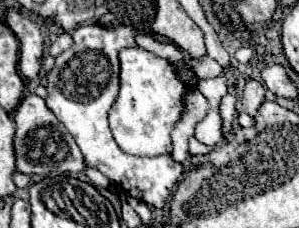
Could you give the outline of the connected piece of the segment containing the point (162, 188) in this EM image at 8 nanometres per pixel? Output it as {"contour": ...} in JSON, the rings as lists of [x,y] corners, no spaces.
{"contour":[[[81,24],[73,32],[73,40],[73,46],[55,58],[53,70],[47,74],[47,106],[75,138],[89,168],[97,168],[133,198],[143,200],[157,210],[163,210],[181,176],[181,164],[173,162],[171,154],[157,158],[139,158],[125,154],[113,140],[107,124],[107,112],[117,100],[119,90],[117,54],[125,46],[135,46],[133,30],[129,26],[111,28],[99,24]]]}

